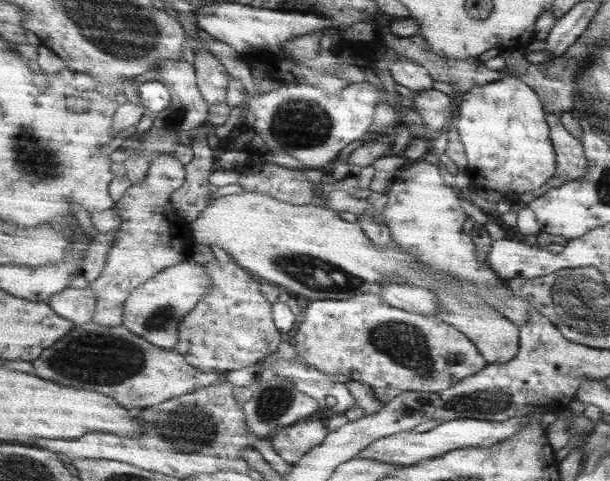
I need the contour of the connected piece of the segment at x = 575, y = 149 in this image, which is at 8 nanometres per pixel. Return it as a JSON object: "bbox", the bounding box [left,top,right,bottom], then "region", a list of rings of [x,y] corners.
{"bbox":[540,112,586,196],"region":[[[548,112],[548,124],[552,128],[552,144],[556,148],[556,174],[554,180],[548,182],[544,188],[540,188],[540,196],[544,196],[546,192],[554,190],[554,188],[562,188],[566,182],[578,180],[586,174],[586,162],[584,162],[584,146],[580,144],[580,140],[568,130],[568,126],[564,126],[562,118],[554,112]]]}

